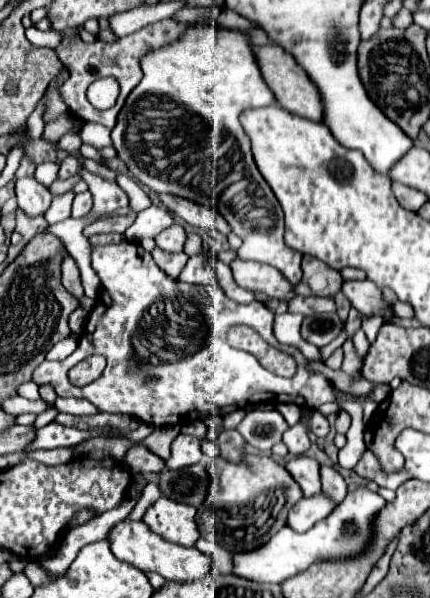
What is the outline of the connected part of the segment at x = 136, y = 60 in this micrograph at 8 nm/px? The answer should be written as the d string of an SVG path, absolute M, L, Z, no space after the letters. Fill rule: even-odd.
M165 18L161 22L155 22L151 26L145 26L129 36L123 36L119 38L117 42L113 44L105 44L101 40L93 42L93 44L85 44L81 38L79 40L69 40L69 34L63 36L63 42L59 44L57 48L57 54L61 58L61 62L65 62L69 68L71 68L71 78L63 84L63 98L65 102L71 106L71 114L75 114L77 118L81 120L91 120L91 122L99 122L107 128L113 128L115 126L115 118L117 118L117 112L121 110L125 98L129 96L129 92L139 84L139 80L143 78L143 70L141 70L141 58L145 54L149 54L149 50L159 50L163 46L167 46L169 42L175 42L181 38L181 34L185 30L189 30L191 24L187 22L177 22L175 18ZM103 76L113 76L119 86L121 86L121 94L117 98L117 104L109 110L97 110L91 106L91 102L87 100L87 88L91 82L95 82L97 78L103 78Z

